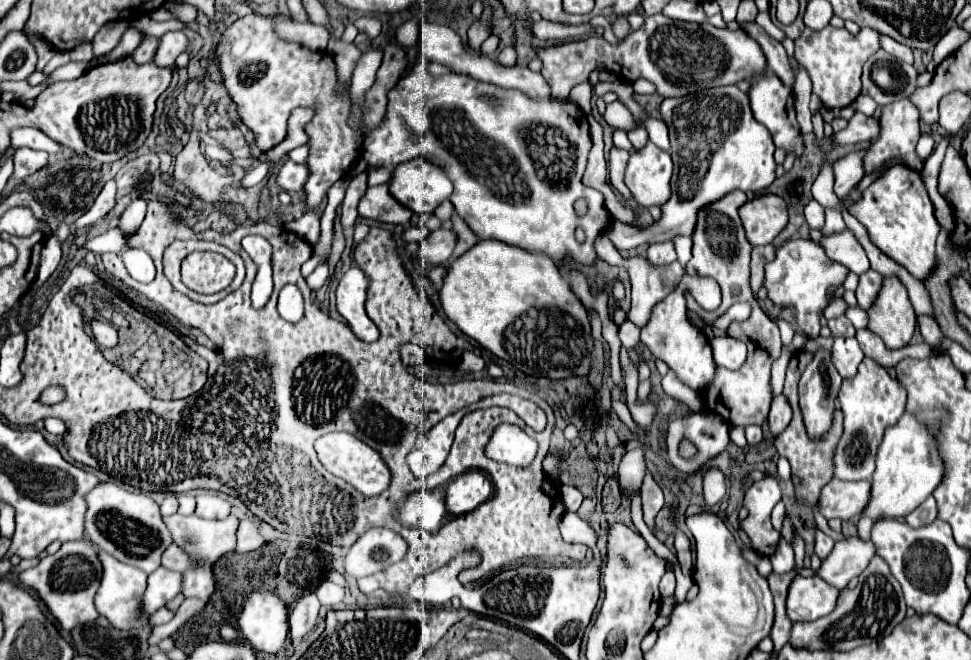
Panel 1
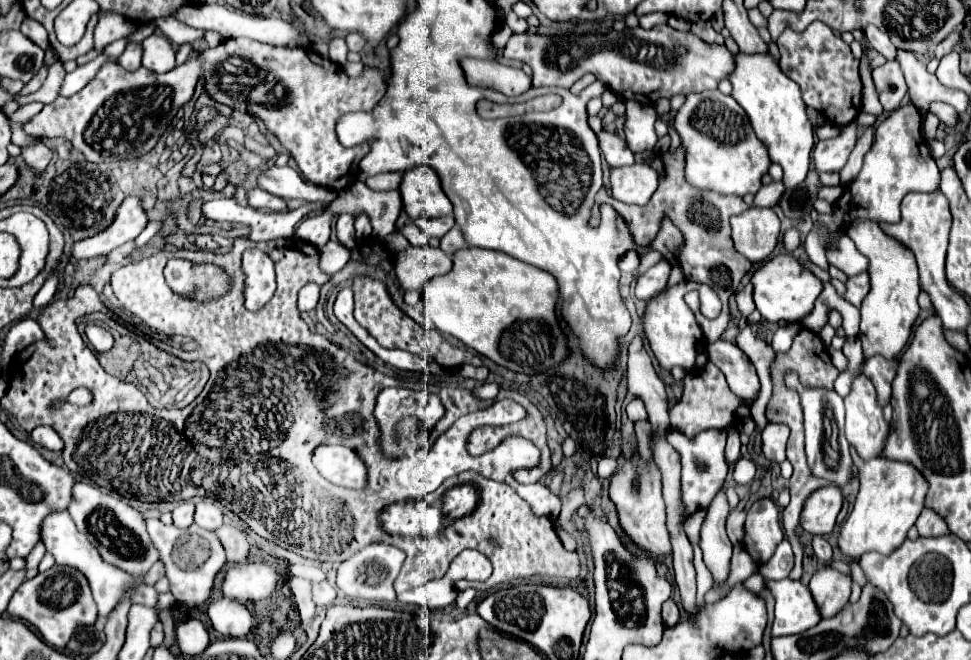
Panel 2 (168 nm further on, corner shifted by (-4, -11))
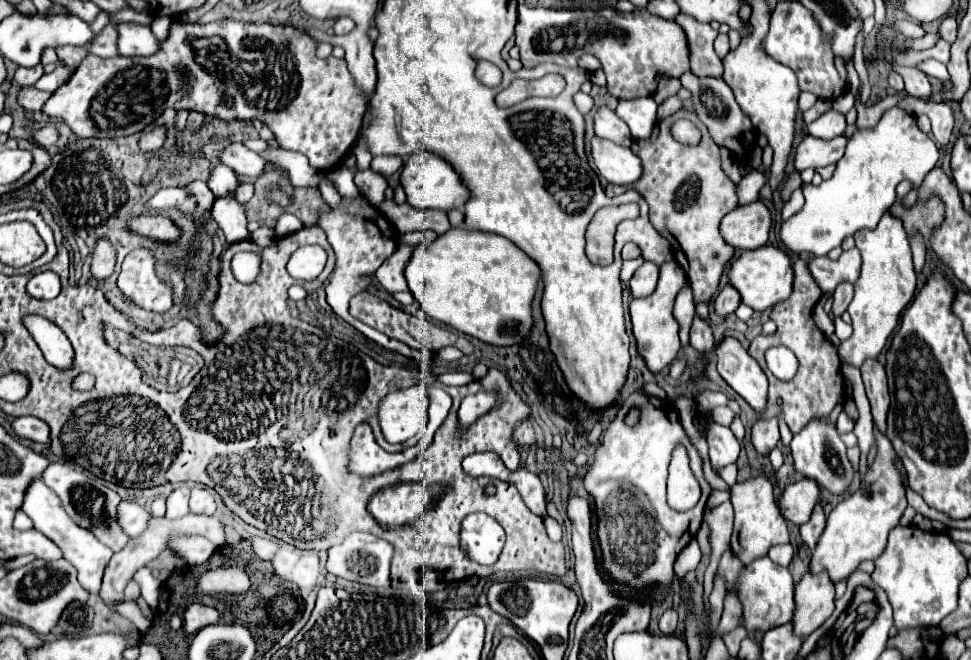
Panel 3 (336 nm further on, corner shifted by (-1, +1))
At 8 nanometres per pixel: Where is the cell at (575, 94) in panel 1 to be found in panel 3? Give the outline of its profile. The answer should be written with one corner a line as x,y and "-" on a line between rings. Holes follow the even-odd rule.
585,53
585,55
579,59
579,67
581,67
581,69
585,69
585,71
589,71
589,73
593,73
593,71
601,69
599,59
597,59
595,55
591,55
591,53

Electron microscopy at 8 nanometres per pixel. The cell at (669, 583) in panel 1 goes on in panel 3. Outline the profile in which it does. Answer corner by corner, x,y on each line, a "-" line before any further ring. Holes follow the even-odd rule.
667,609
663,615
661,615
661,621
659,621
659,629
663,635
673,635
675,629
677,629
677,613
673,609

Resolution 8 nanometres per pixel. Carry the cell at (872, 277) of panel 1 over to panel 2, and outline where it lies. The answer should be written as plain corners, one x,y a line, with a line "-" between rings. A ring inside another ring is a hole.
860,273
856,277
850,277
846,281
846,287
848,287
848,291
846,291
844,299
848,299
852,305
860,307
864,297
866,297
866,293
870,293
870,279
868,279
866,273

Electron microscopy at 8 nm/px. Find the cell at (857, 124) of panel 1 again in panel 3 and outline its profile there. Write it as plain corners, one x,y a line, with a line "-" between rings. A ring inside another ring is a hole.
807,135
795,149
793,167
797,171
803,171
807,167
819,169
819,167
837,163
845,153
845,143
847,141
843,139
843,135
835,137
835,139
827,139
827,141

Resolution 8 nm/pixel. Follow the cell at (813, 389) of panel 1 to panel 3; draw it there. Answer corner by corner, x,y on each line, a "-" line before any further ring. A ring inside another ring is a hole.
827,417
811,419
799,431
799,435
793,435
793,439
791,439
791,453
793,453
795,469
799,473
803,473
809,479
815,479
821,487
825,487
833,495
845,495
847,493
847,489
849,489
849,485
851,485
851,481
855,477
855,469
853,469
851,461
847,459
845,445
839,439
839,433
837,433
835,425
831,425
827,421

